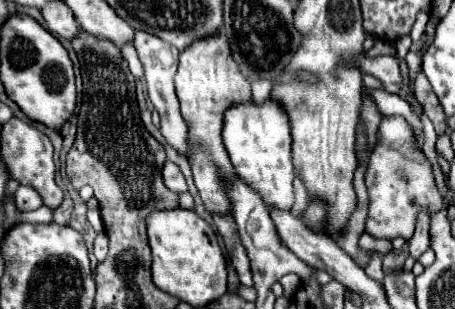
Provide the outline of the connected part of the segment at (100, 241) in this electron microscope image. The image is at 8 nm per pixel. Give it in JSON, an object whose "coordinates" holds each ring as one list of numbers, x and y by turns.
{"coordinates":[[100,232,94,240,94,256,102,262,106,258,106,254,108,254,108,236,104,232]]}

